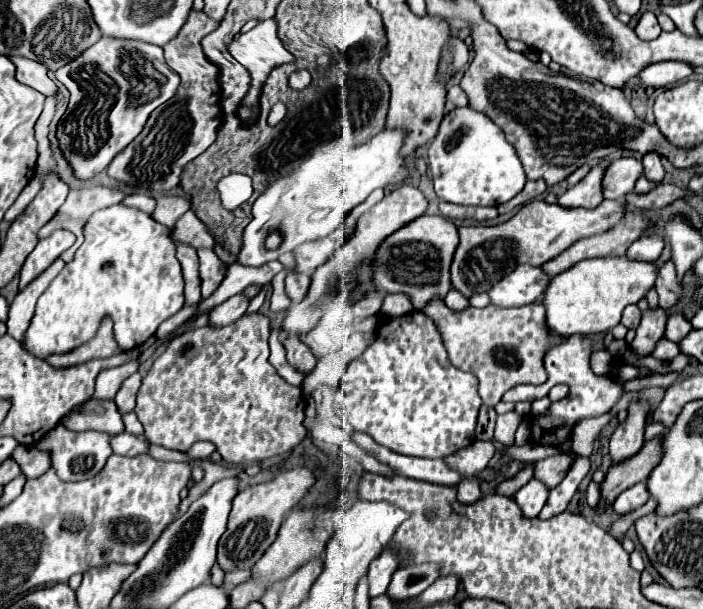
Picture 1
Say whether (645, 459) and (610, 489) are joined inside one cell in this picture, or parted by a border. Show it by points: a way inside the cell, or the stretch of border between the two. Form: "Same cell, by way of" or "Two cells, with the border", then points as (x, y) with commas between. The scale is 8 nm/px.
Same cell, by way of (610, 486)

